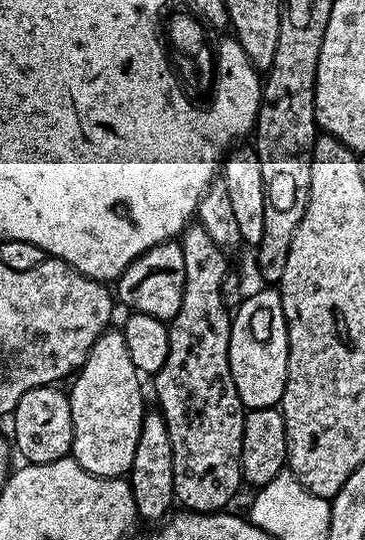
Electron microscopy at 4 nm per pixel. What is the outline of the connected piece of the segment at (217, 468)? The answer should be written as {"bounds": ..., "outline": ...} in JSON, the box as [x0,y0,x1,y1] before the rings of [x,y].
{"bounds":[154,226,246,512],"outline":[[[199,226],[185,228],[179,243],[182,246],[182,254],[186,258],[186,286],[184,287],[184,294],[182,296],[182,306],[178,310],[178,314],[168,324],[168,337],[170,338],[168,357],[162,366],[162,370],[154,373],[156,396],[160,399],[160,404],[158,404],[159,411],[163,412],[164,421],[170,430],[170,442],[172,443],[172,453],[174,454],[174,494],[176,495],[176,500],[179,503],[184,503],[181,505],[190,512],[219,512],[229,507],[228,503],[231,502],[232,495],[239,490],[240,484],[242,485],[240,455],[242,454],[242,434],[244,433],[244,417],[246,415],[245,406],[238,398],[238,390],[234,386],[234,378],[230,374],[228,347],[230,346],[232,321],[230,319],[229,309],[225,308],[220,297],[222,282],[230,272],[230,268],[228,268],[229,257],[226,255],[224,249],[216,245],[214,238],[210,238],[210,234],[206,234],[206,230]]]}

